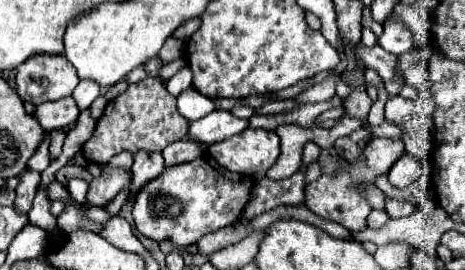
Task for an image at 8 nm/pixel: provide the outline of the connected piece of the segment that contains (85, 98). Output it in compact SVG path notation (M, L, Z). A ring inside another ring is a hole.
M81 80L73 92L73 98L81 110L89 108L97 96L99 96L99 84L87 80Z

